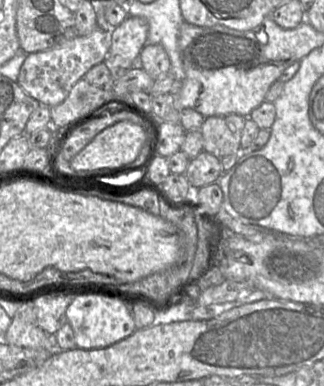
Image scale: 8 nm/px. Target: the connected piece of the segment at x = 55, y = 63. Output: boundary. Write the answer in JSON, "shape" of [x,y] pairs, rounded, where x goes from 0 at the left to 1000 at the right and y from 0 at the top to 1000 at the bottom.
{"shape":[[[296,73],[269,93],[225,85],[164,122],[83,140],[59,184],[52,215],[127,272],[167,277],[191,267],[238,210],[293,168],[318,161],[340,127],[340,85]]]}

